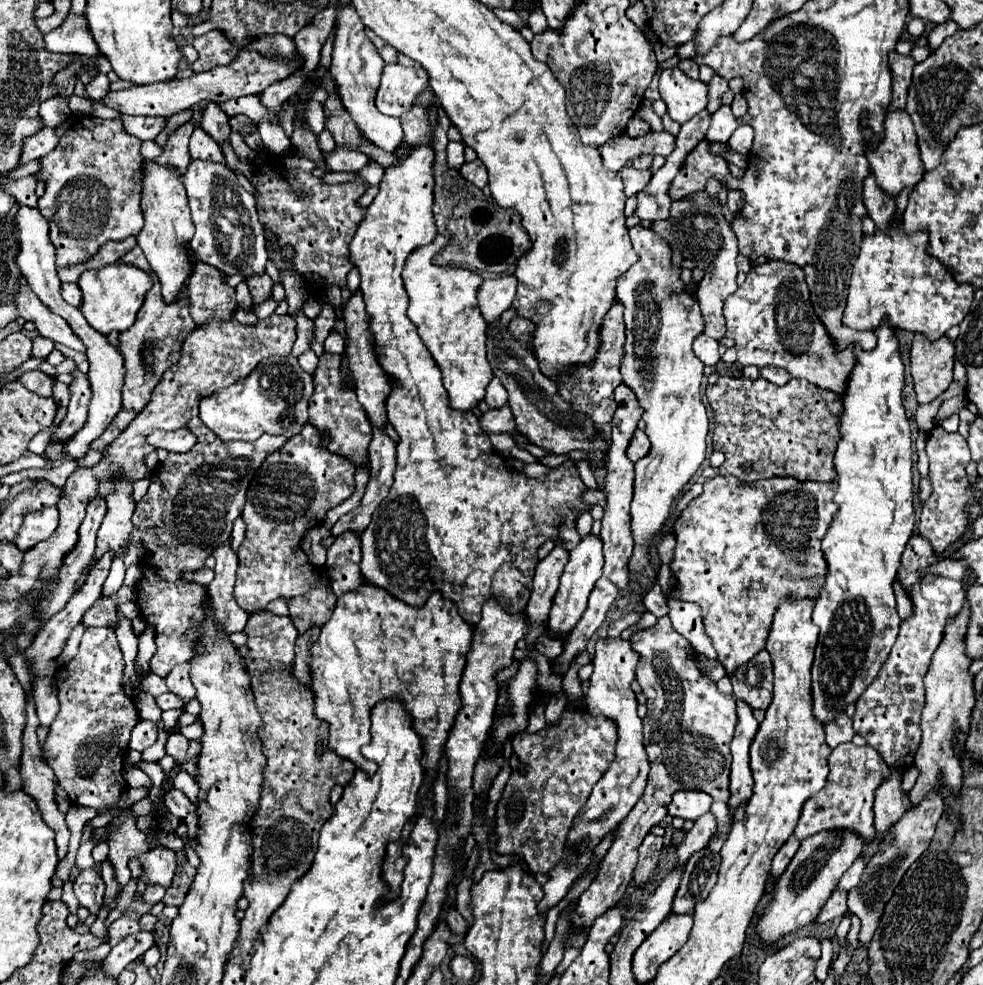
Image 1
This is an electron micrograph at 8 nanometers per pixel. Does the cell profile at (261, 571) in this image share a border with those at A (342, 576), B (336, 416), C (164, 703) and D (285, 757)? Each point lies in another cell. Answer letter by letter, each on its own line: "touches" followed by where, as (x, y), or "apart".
A: touches (331, 589)
B: touches (331, 451)
C: apart
D: touches (293, 624)

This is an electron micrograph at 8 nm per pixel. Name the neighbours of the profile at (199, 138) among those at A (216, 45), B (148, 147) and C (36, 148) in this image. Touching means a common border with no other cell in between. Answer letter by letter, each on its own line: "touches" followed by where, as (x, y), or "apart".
A: apart
B: apart
C: apart

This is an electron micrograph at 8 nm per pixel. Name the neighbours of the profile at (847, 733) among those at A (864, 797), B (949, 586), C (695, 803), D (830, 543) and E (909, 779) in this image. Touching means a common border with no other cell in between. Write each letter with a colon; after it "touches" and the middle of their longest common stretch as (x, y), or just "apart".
A: touches (841, 743)
B: touches (852, 725)
C: apart
D: touches (835, 719)
E: apart

